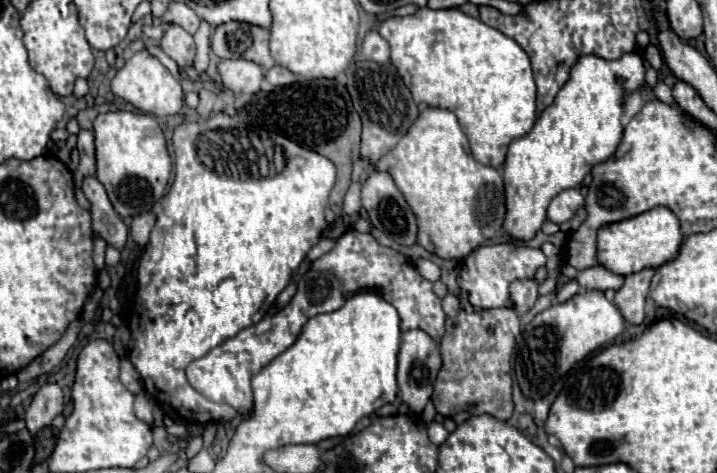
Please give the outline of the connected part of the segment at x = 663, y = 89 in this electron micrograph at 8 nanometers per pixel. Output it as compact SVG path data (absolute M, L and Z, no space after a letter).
M658 82L658 84L654 86L654 94L656 94L656 98L662 100L664 104L668 104L668 106L672 106L672 108L678 108L676 102L674 102L674 98L672 98L672 90L670 90L664 82Z

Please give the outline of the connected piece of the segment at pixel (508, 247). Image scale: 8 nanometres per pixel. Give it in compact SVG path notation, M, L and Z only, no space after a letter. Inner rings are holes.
M494 244L476 248L464 262L458 274L458 284L462 293L468 294L472 306L478 308L504 308L512 306L508 300L508 286L516 278L530 278L534 272L546 264L546 256L540 248L528 248L524 244Z

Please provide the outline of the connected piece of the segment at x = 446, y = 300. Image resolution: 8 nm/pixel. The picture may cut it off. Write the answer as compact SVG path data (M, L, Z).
M446 294L442 298L442 308L444 308L446 316L456 316L458 308L460 308L460 302L458 302L458 298L454 294Z

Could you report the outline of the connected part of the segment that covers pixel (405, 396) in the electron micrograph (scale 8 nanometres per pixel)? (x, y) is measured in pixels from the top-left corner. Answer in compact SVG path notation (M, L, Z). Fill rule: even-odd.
M408 330L402 334L402 344L398 352L398 386L402 400L410 406L412 414L422 414L426 402L432 396L432 386L440 370L440 352L438 344L422 330Z

